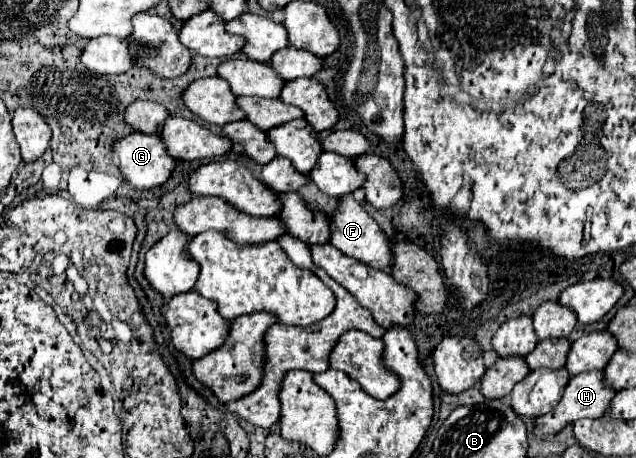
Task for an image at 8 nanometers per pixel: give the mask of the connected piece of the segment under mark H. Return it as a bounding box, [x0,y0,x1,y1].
[534,371,616,439]

